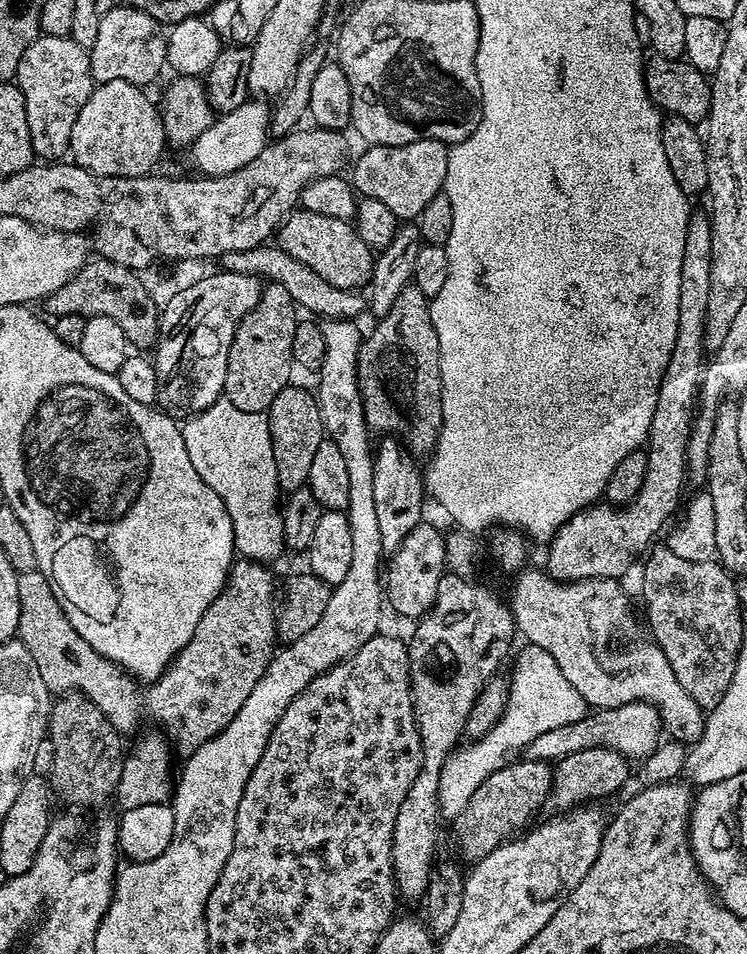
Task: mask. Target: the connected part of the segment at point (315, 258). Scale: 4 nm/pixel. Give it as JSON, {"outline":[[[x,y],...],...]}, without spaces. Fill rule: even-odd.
{"outline":[[[303,210],[293,211],[278,229],[278,247],[286,250],[290,258],[298,258],[298,262],[306,262],[306,266],[310,266],[314,274],[326,278],[330,286],[360,290],[371,281],[373,249],[368,248],[366,242],[362,242],[355,227],[342,218],[326,218],[326,214],[314,214]]]}

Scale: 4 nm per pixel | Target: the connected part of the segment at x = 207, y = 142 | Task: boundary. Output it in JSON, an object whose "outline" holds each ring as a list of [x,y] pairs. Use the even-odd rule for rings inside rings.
{"outline":[[[250,98],[238,110],[217,115],[211,126],[190,145],[192,160],[196,163],[196,172],[206,176],[225,176],[242,166],[246,162],[254,162],[258,154],[264,149],[269,139],[270,108],[260,98]]]}

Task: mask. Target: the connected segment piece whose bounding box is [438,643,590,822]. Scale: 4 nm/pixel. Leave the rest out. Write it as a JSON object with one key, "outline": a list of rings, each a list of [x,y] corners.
{"outline":[[[525,643],[520,653],[517,651],[516,665],[512,668],[510,687],[508,689],[508,703],[500,720],[486,733],[486,735],[473,739],[472,744],[464,753],[453,754],[446,758],[440,771],[438,784],[438,806],[441,817],[452,822],[462,810],[466,810],[466,802],[474,795],[474,790],[494,774],[494,770],[504,767],[516,751],[527,749],[534,738],[546,730],[557,729],[570,723],[578,722],[589,712],[588,703],[566,682],[562,670],[558,670],[558,662],[546,654],[538,646]]]}

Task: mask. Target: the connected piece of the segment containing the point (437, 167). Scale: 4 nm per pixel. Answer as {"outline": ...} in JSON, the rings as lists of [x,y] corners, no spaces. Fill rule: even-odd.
{"outline":[[[415,140],[402,146],[373,144],[363,150],[352,168],[350,183],[361,197],[369,196],[394,210],[397,221],[415,221],[426,210],[426,202],[441,195],[449,150],[443,140]]]}

